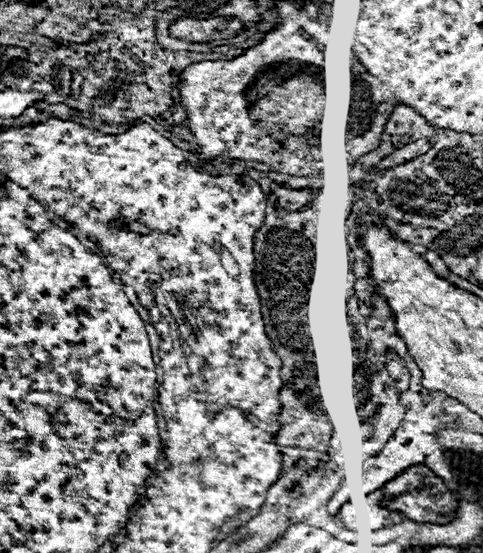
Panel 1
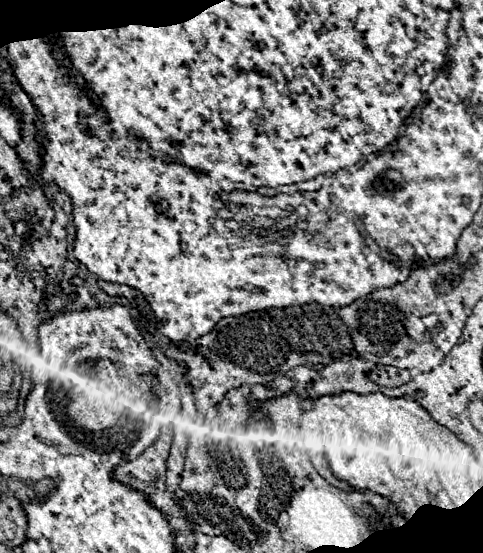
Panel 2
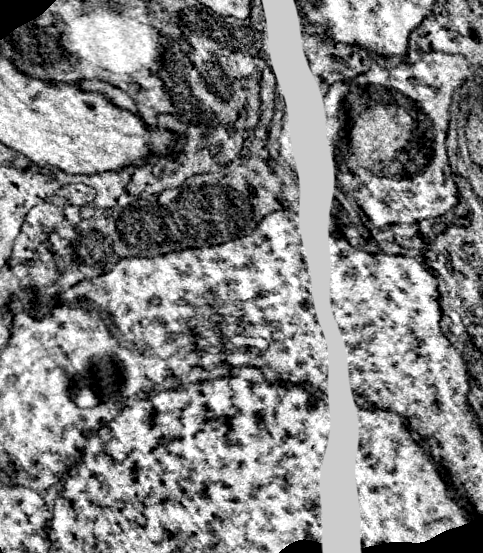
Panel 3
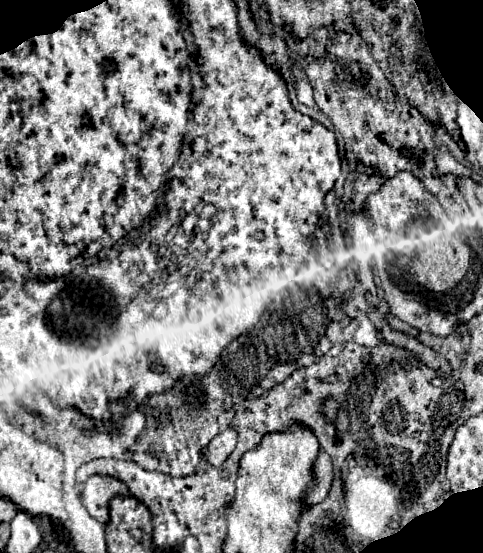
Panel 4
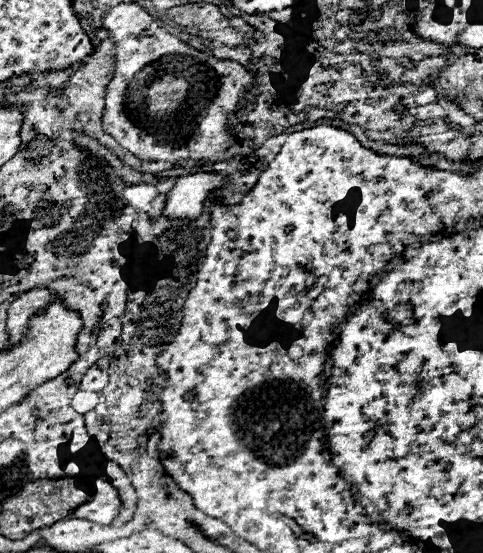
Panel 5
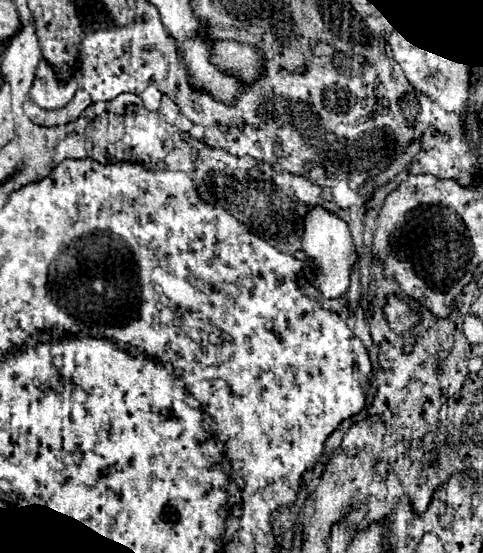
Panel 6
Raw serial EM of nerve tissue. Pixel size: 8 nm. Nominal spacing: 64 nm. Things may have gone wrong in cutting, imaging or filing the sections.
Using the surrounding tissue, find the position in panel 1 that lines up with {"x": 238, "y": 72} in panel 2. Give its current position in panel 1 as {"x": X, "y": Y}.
{"x": 32, "y": 343}

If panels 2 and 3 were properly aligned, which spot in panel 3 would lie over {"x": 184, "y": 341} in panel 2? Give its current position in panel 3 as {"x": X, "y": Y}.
{"x": 282, "y": 210}

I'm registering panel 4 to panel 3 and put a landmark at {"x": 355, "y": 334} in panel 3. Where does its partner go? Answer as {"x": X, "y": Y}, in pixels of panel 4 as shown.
{"x": 249, "y": 161}

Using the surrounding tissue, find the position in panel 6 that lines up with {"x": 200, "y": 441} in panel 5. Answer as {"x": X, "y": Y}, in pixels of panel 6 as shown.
{"x": 88, "y": 203}

